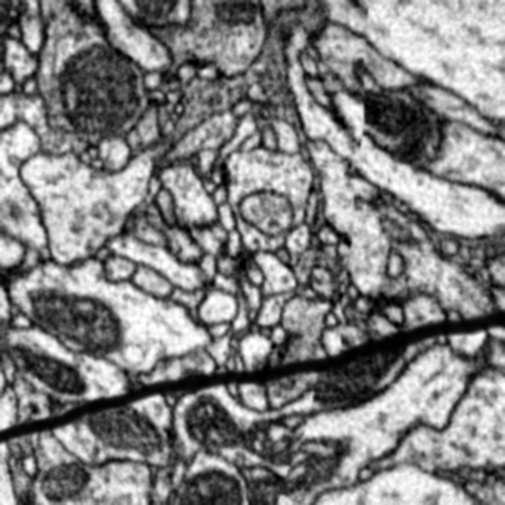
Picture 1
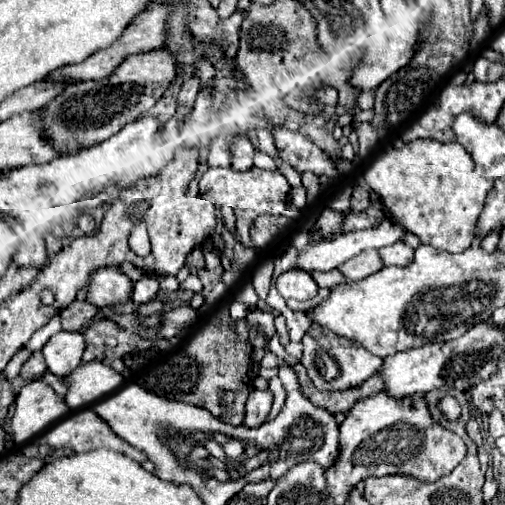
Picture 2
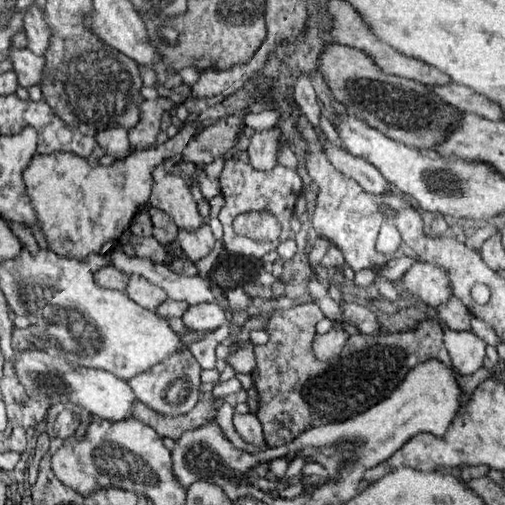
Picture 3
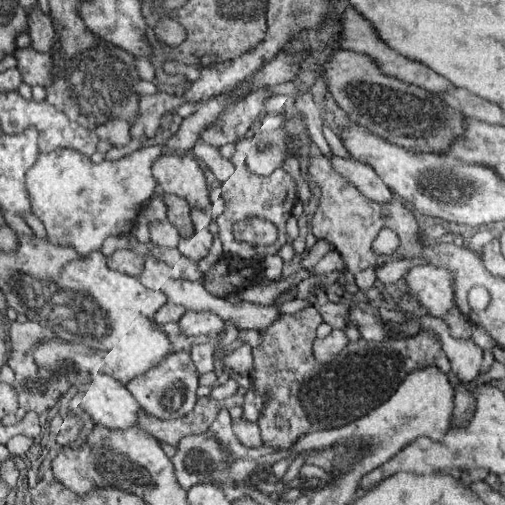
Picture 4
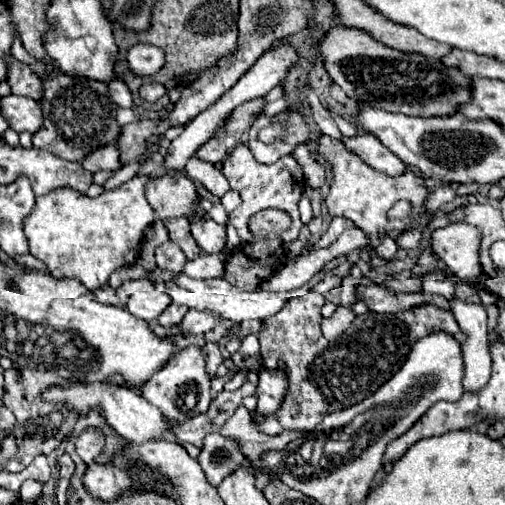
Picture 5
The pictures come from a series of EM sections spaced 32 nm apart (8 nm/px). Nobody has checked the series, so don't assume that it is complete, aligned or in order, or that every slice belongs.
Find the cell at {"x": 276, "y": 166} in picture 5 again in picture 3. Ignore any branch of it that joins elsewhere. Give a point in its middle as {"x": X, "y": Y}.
{"x": 243, "y": 191}

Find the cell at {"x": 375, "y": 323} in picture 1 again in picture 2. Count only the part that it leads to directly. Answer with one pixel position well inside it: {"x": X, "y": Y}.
{"x": 153, "y": 308}

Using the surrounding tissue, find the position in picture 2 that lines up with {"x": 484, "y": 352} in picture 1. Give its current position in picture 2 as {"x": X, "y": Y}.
{"x": 44, "y": 366}

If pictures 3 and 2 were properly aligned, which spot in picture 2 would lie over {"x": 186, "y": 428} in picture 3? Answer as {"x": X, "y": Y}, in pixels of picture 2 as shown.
{"x": 320, "y": 404}

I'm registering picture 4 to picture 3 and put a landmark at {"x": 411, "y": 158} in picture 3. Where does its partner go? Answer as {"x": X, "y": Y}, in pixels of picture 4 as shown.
{"x": 410, "y": 161}

